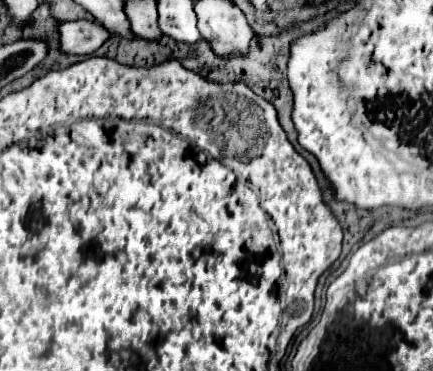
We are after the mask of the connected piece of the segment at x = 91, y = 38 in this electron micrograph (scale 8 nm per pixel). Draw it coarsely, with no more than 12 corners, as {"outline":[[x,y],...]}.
{"outline":[[95,21],[57,25],[63,55],[89,55],[109,31]]}

